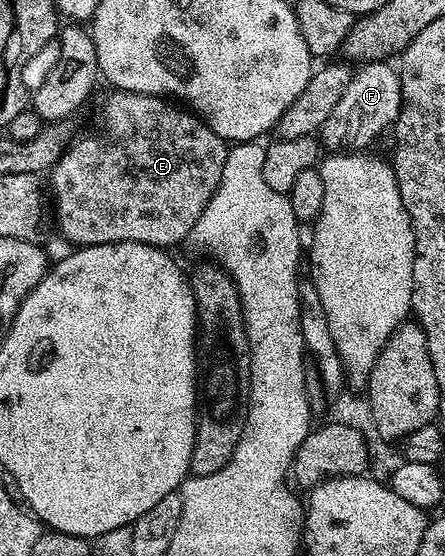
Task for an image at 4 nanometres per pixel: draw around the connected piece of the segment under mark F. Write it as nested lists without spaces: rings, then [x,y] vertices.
[[[366,61],[361,64],[359,71],[355,70],[350,76],[348,87],[340,101],[336,101],[336,109],[328,113],[328,121],[324,121],[320,132],[320,143],[327,152],[349,153],[352,151],[366,151],[382,134],[389,132],[398,121],[398,114],[402,108],[402,76],[397,66],[389,67],[386,61]]]

